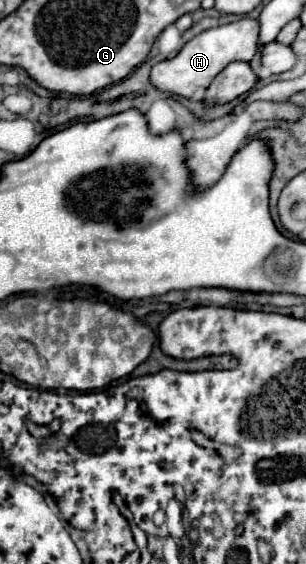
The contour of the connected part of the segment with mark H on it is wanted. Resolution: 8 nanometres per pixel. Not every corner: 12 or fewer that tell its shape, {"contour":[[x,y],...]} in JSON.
{"contour":[[259,19],[193,37],[151,83],[195,97],[233,61],[257,53]]}

